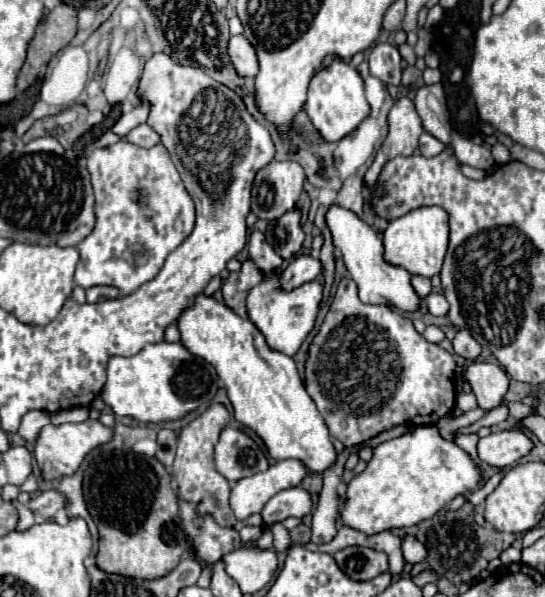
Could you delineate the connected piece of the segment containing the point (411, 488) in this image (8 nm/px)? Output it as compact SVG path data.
M416 426L412 432L386 440L376 446L374 456L368 462L366 470L348 484L344 496L346 502L342 504L342 522L368 536L378 534L382 530L414 526L426 518L432 518L452 498L474 490L480 482L482 482L482 468L468 452L456 446L454 440L442 438L436 426Z

